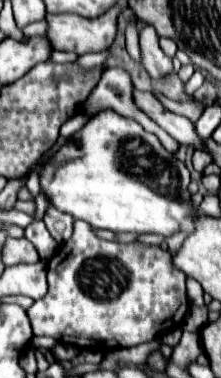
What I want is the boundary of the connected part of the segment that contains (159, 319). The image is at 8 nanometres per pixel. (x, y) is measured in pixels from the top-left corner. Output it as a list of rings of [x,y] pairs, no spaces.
[[[74,220],[74,232],[70,236],[68,242],[64,242],[56,254],[48,260],[48,292],[44,298],[36,300],[30,308],[28,308],[28,318],[30,318],[30,324],[32,324],[32,330],[34,330],[34,336],[52,336],[56,338],[58,342],[64,342],[64,344],[72,344],[72,346],[78,346],[78,348],[94,348],[100,350],[100,352],[106,352],[106,350],[116,350],[116,348],[128,348],[128,346],[136,346],[136,344],[142,344],[142,342],[150,342],[154,340],[160,332],[166,332],[166,330],[172,330],[172,328],[178,328],[186,316],[190,308],[190,302],[188,302],[188,296],[186,296],[186,274],[182,270],[178,270],[172,262],[172,254],[168,250],[162,250],[160,246],[140,246],[136,242],[130,242],[130,244],[118,244],[118,242],[108,242],[108,240],[100,240],[94,236],[94,232],[90,230],[90,226],[82,220]]]

